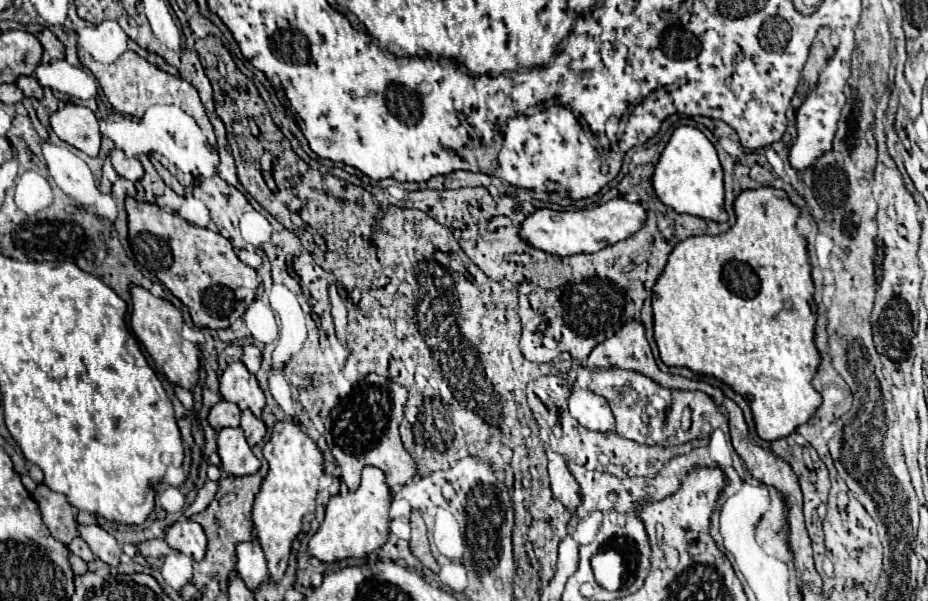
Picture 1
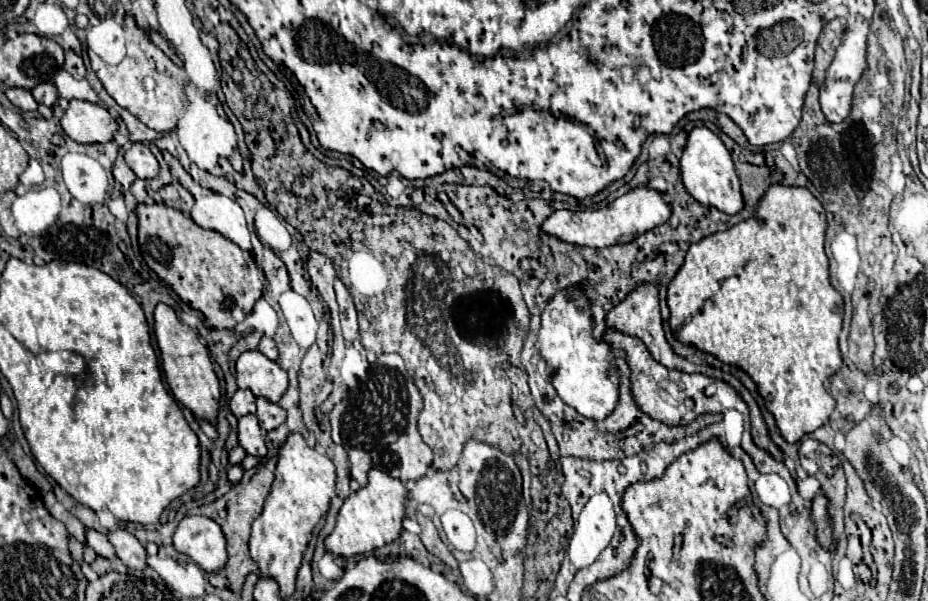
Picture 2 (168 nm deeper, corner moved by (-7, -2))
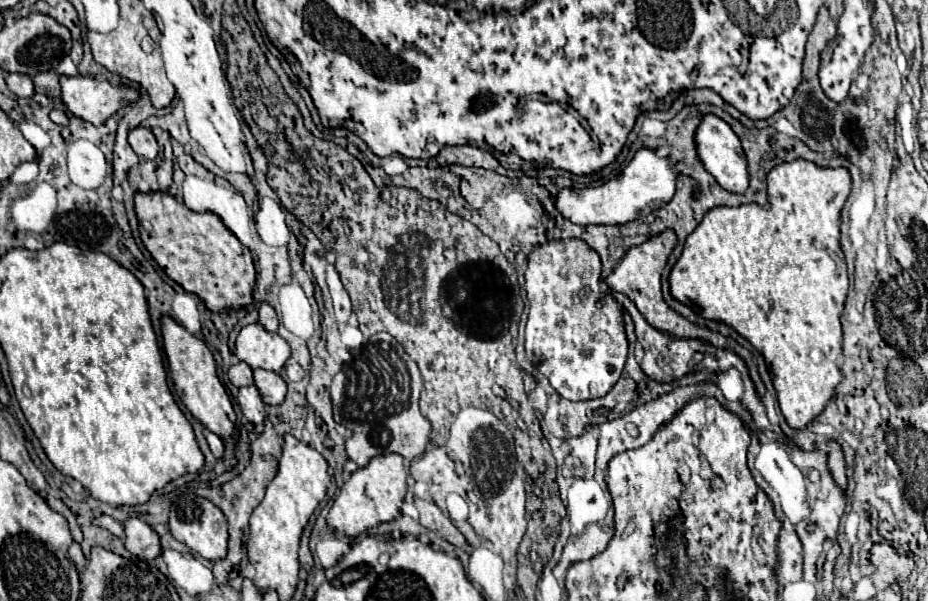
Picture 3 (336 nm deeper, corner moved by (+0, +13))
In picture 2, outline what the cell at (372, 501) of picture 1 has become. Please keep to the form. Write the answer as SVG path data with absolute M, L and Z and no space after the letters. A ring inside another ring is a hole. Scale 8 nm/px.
M372 468L372 476L368 478L368 484L364 488L360 488L358 492L352 492L336 518L336 526L334 532L326 536L324 546L326 552L334 554L334 556L342 556L342 558L350 558L350 556L358 556L376 548L382 548L384 544L390 544L392 540L396 540L402 532L402 518L404 518L404 506L406 506L406 494L408 490L404 488L404 484L392 476L388 476L386 472Z

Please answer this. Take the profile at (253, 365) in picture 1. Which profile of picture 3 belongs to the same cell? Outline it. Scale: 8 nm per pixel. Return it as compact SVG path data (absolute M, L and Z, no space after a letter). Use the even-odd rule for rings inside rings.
M261 303L261 307L259 307L259 323L267 329L267 331L277 331L277 323L279 323L279 319L277 319L277 313L275 313L275 309L269 305L269 303Z

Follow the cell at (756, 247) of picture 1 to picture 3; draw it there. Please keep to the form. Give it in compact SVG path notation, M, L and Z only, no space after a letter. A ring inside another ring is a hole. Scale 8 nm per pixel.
M797 159L777 165L767 175L767 185L769 209L759 207L757 203L711 209L699 227L687 237L683 253L671 269L669 283L673 297L681 303L689 303L697 297L697 281L701 281L701 277L709 277L709 269L713 269L713 265L721 265L721 261L741 261L741 265L749 265L749 269L761 277L761 293L757 293L757 301L753 301L757 309L749 309L749 313L741 313L741 317L725 317L725 309L721 309L717 317L737 329L755 349L761 351L775 373L773 385L777 389L783 417L793 429L805 429L823 413L835 393L835 387L843 381L837 359L841 357L843 345L841 313L849 291L849 279L845 255L839 243L839 227L841 209L851 191L851 175L847 167L819 167L813 161Z

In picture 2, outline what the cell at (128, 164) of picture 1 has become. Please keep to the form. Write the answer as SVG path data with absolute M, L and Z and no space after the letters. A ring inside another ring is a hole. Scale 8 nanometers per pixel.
M134 144L130 150L126 150L124 154L126 158L126 164L132 168L132 172L142 178L142 180L148 180L148 178L156 178L158 176L158 160L156 156L150 152L150 148L146 144Z

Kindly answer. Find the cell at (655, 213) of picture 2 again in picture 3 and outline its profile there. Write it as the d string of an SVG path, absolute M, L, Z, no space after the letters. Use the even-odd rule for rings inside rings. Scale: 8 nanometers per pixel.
M639 149L631 163L623 169L617 179L611 179L599 187L587 189L563 189L557 195L557 209L561 215L577 225L621 225L637 217L649 215L663 207L675 195L677 171L669 157L659 157L655 149Z

